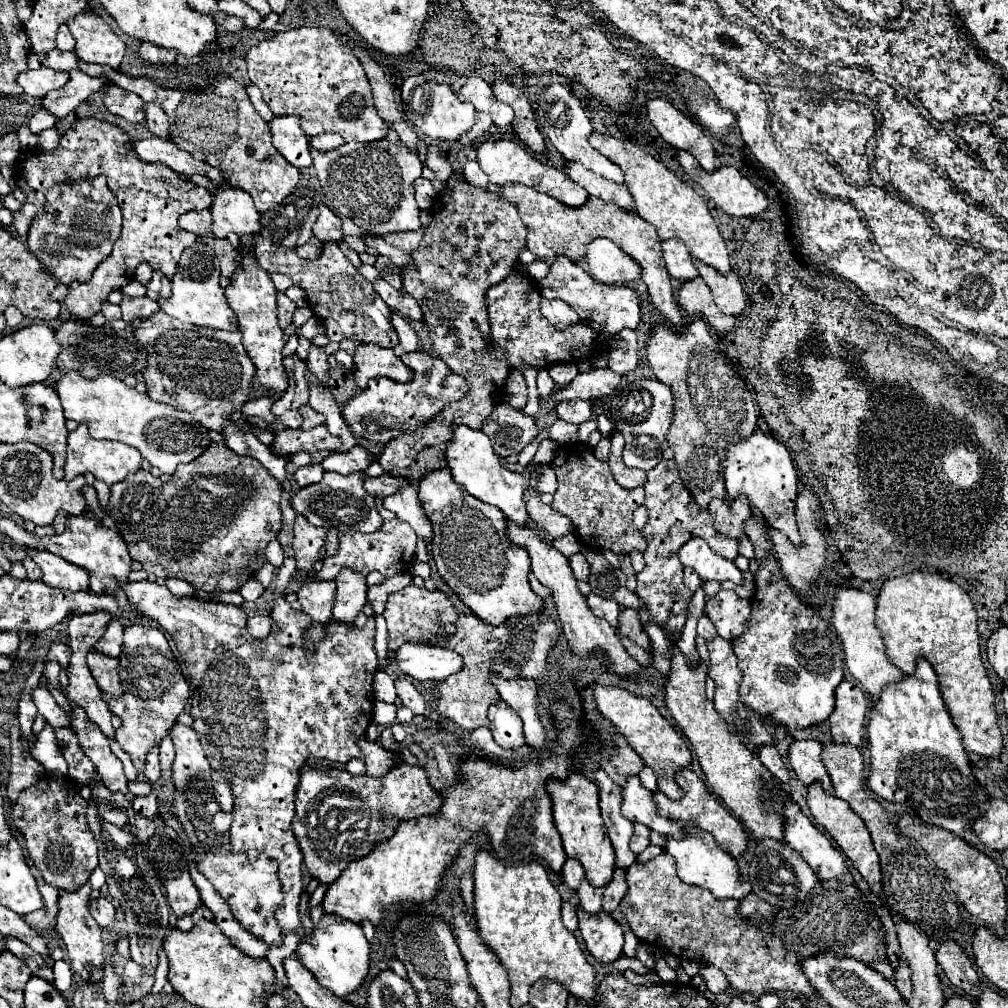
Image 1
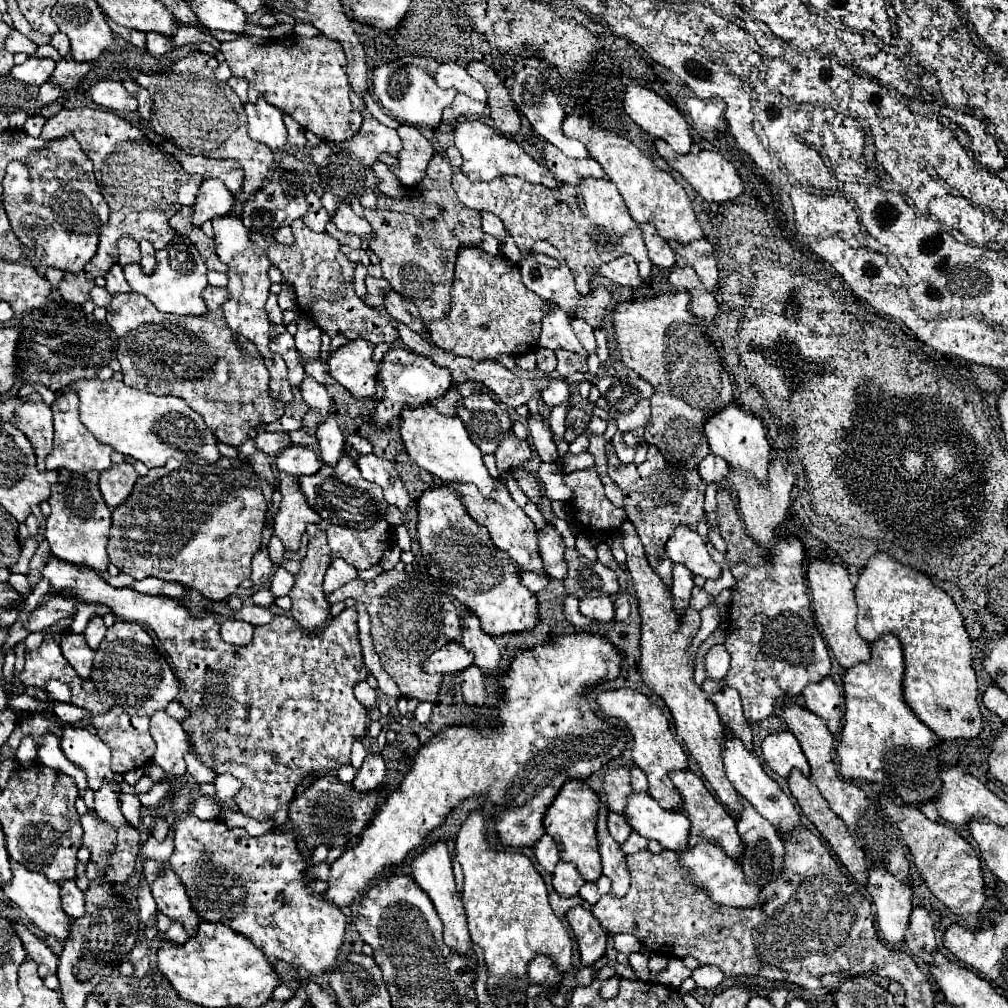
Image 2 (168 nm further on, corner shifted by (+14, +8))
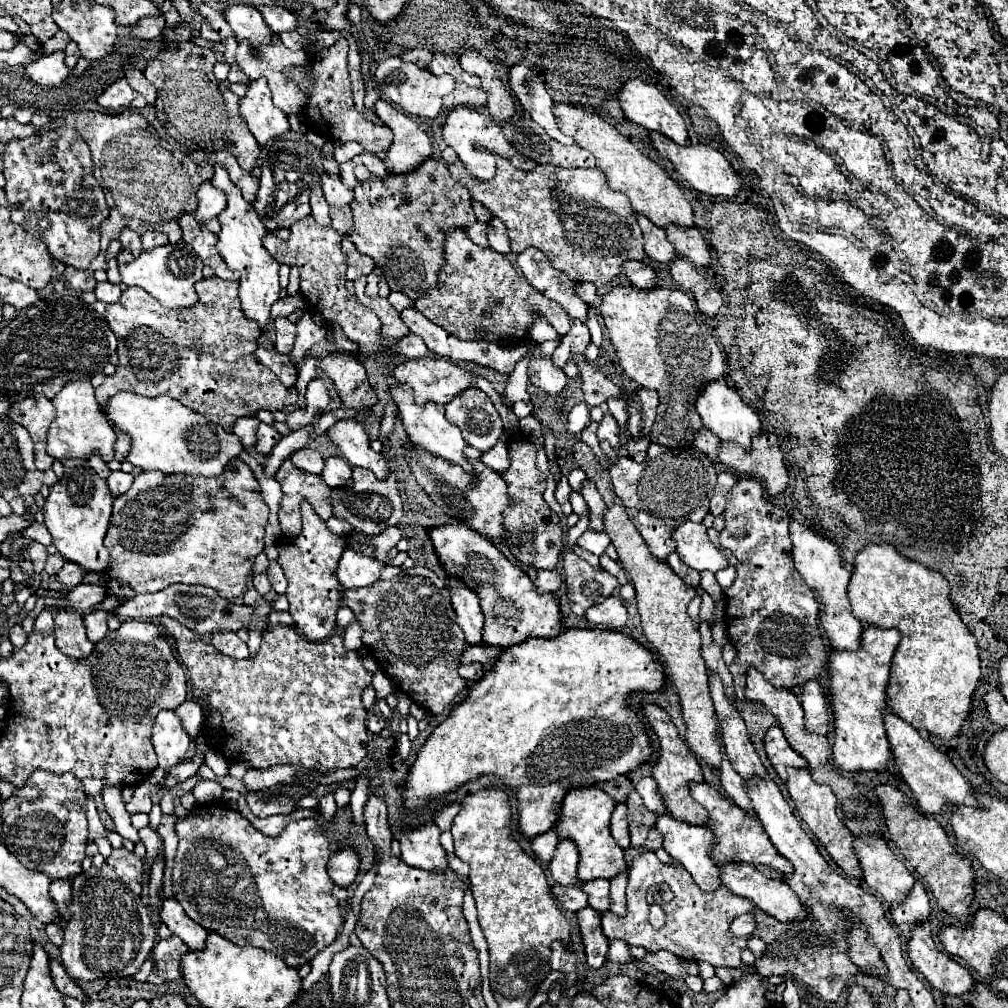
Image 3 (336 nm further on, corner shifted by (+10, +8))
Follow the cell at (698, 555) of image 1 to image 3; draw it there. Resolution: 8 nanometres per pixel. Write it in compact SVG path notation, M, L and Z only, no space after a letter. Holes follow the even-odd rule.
M683 523L673 531L673 541L677 543L677 553L685 565L697 571L717 573L727 567L723 553L709 541L703 523Z

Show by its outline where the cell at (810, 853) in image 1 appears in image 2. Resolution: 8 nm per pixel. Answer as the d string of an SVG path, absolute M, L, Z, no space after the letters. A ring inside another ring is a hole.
M729 729L723 731L721 757L723 757L723 765L725 765L727 779L733 783L733 787L737 789L737 793L739 793L741 797L745 797L771 825L775 825L779 831L789 831L789 829L801 825L799 813L797 813L795 805L791 803L791 799L783 793L783 789L777 785L777 781L773 781L773 779L763 771L759 757L757 757L753 751L749 751Z

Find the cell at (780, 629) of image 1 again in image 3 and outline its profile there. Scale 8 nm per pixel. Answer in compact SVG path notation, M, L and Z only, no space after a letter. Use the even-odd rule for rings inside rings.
M743 477L727 495L723 519L721 547L727 547L739 561L737 577L725 591L727 635L737 649L737 657L729 665L735 679L735 695L745 699L747 669L753 665L775 687L793 689L817 679L827 667L827 653L817 623L819 605L813 589L805 585L793 565L789 515L765 499L757 479Z

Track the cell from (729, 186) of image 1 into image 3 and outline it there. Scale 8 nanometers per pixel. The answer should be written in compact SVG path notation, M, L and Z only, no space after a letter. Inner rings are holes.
M651 133L649 137L651 137L651 143L655 145L655 149L675 165L675 169L683 175L683 179L693 189L697 189L701 193L707 193L711 197L733 197L733 195L739 193L739 189L741 189L739 177L735 175L731 163L719 151L715 151L713 147L709 147L709 145L695 145L695 147L685 145L685 147L681 147L681 145L673 143L669 137L665 137L661 133Z

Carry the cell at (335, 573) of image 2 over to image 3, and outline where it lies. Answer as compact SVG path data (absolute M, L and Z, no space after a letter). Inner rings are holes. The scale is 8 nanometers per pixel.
M345 549L345 553L339 559L339 567L337 567L339 585L343 589L367 587L379 579L381 567L383 567L381 561L355 553L353 549Z

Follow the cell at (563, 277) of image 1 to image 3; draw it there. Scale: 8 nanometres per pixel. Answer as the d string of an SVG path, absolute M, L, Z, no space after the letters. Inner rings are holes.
M529 247L517 255L517 265L533 289L557 301L569 313L569 317L587 321L589 307L575 291L577 283L569 281L569 277L565 277L565 273L561 273L559 269L553 269L551 261L545 259L545 253L535 247Z

